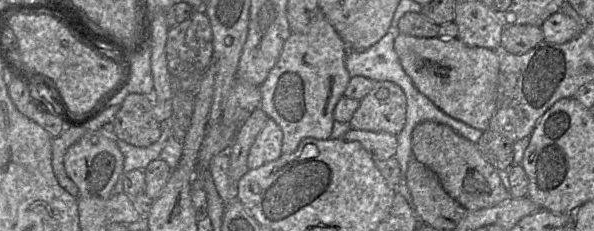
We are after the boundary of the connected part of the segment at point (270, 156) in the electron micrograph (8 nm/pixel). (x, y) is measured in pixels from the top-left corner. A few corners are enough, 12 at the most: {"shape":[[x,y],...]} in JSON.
{"shape":[[269,118],[250,149],[249,168],[283,154],[284,134]]}

